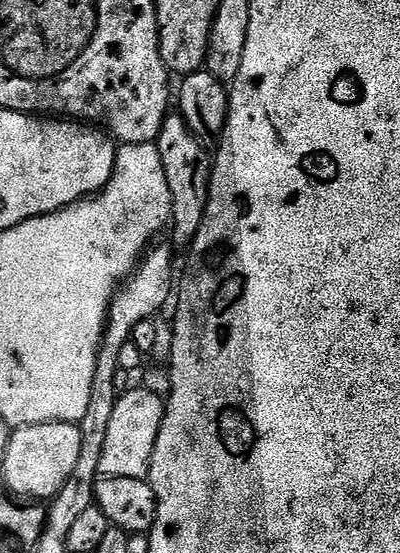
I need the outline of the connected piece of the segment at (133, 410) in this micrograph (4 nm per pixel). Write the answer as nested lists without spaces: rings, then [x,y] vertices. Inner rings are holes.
[[[135,388],[126,393],[124,391],[118,397],[114,415],[111,416],[106,443],[103,444],[103,453],[99,458],[99,476],[146,479],[164,414],[165,402],[162,395],[160,398],[153,391],[145,388]]]

